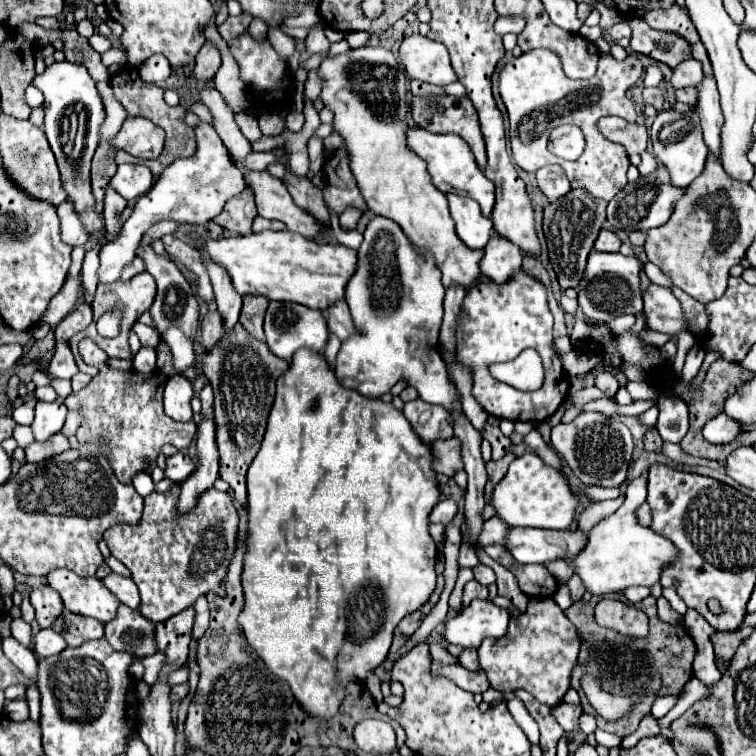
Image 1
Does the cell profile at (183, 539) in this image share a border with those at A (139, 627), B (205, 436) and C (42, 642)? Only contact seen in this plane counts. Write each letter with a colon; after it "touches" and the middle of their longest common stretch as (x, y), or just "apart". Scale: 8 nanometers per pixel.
A: touches (145, 617)
B: touches (195, 501)
C: apart

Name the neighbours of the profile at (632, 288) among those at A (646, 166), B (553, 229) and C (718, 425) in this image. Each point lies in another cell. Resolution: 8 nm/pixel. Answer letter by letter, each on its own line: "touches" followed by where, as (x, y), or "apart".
A: apart
B: touches (584, 268)
C: apart

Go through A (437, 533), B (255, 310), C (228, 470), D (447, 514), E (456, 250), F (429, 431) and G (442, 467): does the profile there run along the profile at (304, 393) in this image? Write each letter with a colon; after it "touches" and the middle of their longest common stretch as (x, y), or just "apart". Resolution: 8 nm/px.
A: touches (432, 537)
B: apart
C: touches (264, 434)
D: touches (432, 508)
E: apart
F: touches (414, 431)
G: touches (432, 460)

